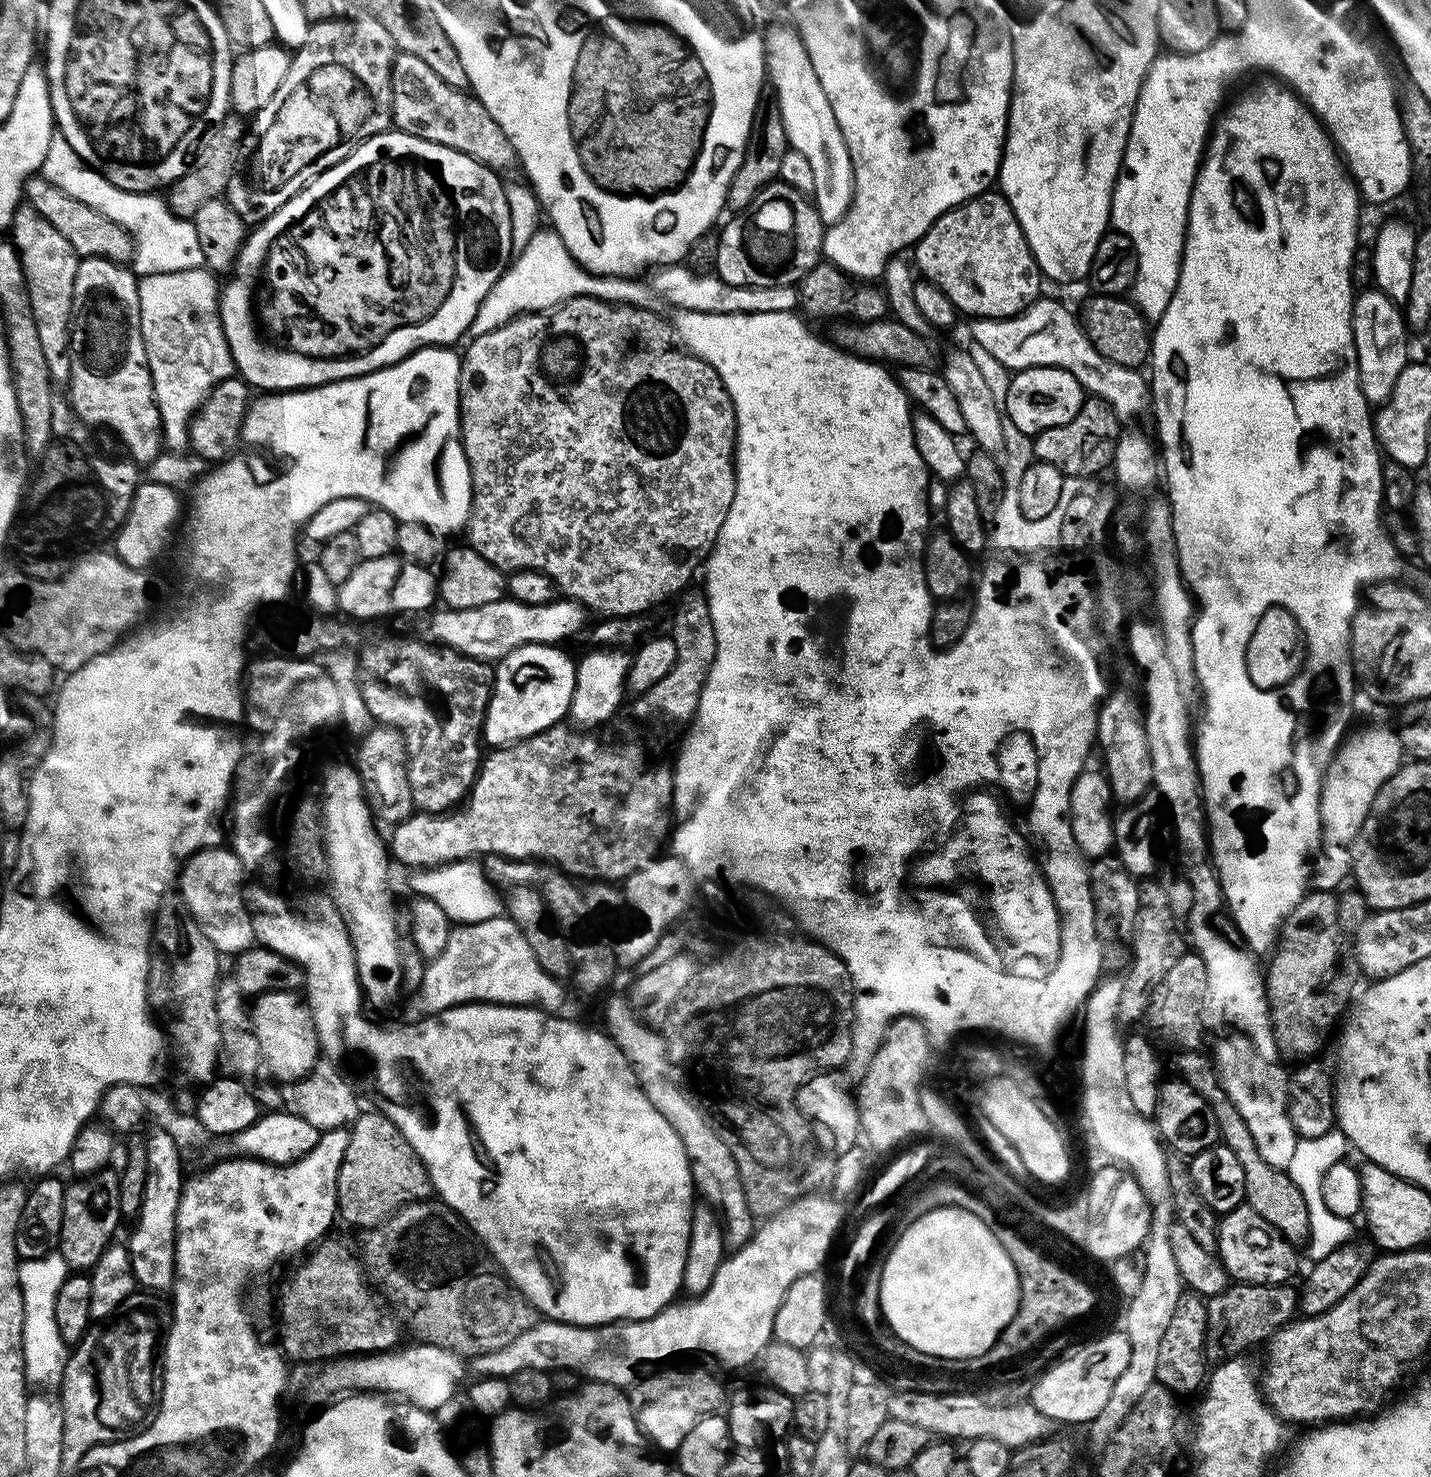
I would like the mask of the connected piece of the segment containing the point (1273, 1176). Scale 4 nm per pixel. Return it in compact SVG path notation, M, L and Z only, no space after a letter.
M1184 1050L1179 1053L1180 1072L1179 1075L1189 1086L1210 1106L1214 1114L1216 1124L1220 1128L1220 1140L1228 1148L1236 1152L1236 1157L1244 1175L1244 1198L1246 1203L1257 1211L1280 1235L1284 1236L1293 1246L1300 1246L1309 1239L1307 1206L1304 1204L1303 1196L1292 1184L1285 1171L1272 1168L1259 1158L1250 1132L1246 1130L1246 1122L1242 1122L1242 1114L1238 1114L1238 1106L1230 1102L1226 1090L1220 1084L1220 1077L1211 1059L1208 1060L1196 1050Z

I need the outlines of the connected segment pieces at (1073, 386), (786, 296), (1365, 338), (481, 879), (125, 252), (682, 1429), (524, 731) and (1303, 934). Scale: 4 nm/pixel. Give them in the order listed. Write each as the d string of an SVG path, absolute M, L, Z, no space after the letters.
M1027 368L1015 373L1008 380L1008 391L1002 399L1002 412L1006 420L1018 430L1035 434L1050 426L1062 426L1078 414L1084 404L1086 393L1080 383L1061 368Z
M665 265L657 269L650 279L650 286L662 299L676 305L681 311L708 313L772 313L791 312L799 307L797 287L758 287L744 288L730 286L729 283L716 275L700 276L689 270L685 265Z
M1371 290L1352 301L1352 341L1356 351L1356 365L1360 389L1369 405L1379 406L1387 402L1398 380L1398 374L1410 363L1408 356L1409 329L1404 323L1403 311L1384 292Z
M462 860L415 871L412 888L419 897L438 902L449 921L456 924L479 923L503 915L506 910L503 897L479 864L476 860Z
M35 174L24 184L23 195L29 204L29 207L35 209L36 212L42 214L44 218L64 238L74 247L76 255L81 259L90 257L104 257L107 260L114 261L116 264L127 265L131 263L135 256L135 244L132 236L120 224L114 223L105 215L99 214L85 203L72 199L64 192L58 190L43 175Z
M657 1370L645 1376L640 1383L632 1385L630 1399L632 1413L636 1416L640 1431L662 1451L675 1453L682 1438L686 1438L686 1434L694 1430L696 1423L713 1415L719 1409L716 1407L725 1403L726 1392L724 1396L719 1382L704 1372L668 1371L672 1370Z
M527 644L506 654L495 665L492 697L484 716L485 741L489 740L492 746L517 744L554 727L569 715L577 661L562 649L554 644Z
M1333 891L1306 892L1284 920L1272 960L1264 970L1275 1042L1282 1052L1290 1050L1298 1060L1320 1054L1338 1018L1349 1009L1354 982L1358 980L1355 955L1339 923L1337 906L1338 896Z

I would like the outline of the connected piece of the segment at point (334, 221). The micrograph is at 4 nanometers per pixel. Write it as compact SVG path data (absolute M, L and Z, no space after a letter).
M389 130L387 132L379 132L377 136L371 136L369 140L363 140L342 162L330 166L322 174L318 174L312 180L307 181L302 191L294 194L294 198L290 198L290 202L286 202L286 206L282 206L274 214L270 214L270 218L266 218L260 224L255 225L245 235L244 244L240 248L238 255L236 255L231 273L225 279L229 280L225 284L223 281L220 288L220 321L226 334L226 342L230 346L232 363L240 379L253 389L259 390L259 388L264 388L260 390L268 394L299 390L301 388L317 388L320 384L332 384L335 380L350 380L354 376L365 376L367 372L377 372L380 368L388 368L391 364L396 364L400 360L411 356L419 348L455 345L455 340L463 332L467 333L471 329L474 322L474 314L478 314L478 306L482 306L486 294L494 286L494 282L503 276L504 269L509 267L510 261L514 256L512 235L510 234L510 210L506 206L505 185L503 183L500 184L500 180L501 177L493 172L492 169L488 168L485 164L479 164L477 160L470 158L466 154L462 154L458 150L450 150L446 146L438 146L434 142L423 140L417 136L411 136L399 130Z

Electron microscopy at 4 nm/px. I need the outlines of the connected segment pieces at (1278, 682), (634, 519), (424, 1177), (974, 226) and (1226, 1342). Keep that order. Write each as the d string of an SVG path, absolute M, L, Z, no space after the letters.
M1272 600L1272 611L1256 616L1259 624L1252 624L1252 632L1248 632L1248 649L1246 656L1240 656L1240 660L1246 660L1246 670L1250 682L1254 682L1256 692L1284 692L1284 688L1292 688L1300 676L1304 676L1304 668L1308 668L1308 660L1312 660L1312 640L1308 640L1308 628L1298 626L1296 612L1288 608L1288 604L1280 604L1280 600Z
M579 296L559 304L557 308L546 308L543 312L525 312L518 314L513 320L508 320L498 330L490 330L490 334L472 336L468 349L463 349L460 361L460 437L464 439L464 453L472 471L472 518L470 533L472 532L471 547L481 556L488 557L488 561L505 570L523 570L529 568L535 572L545 572L555 580L559 591L569 600L577 600L585 609L593 613L604 612L605 617L640 616L647 608L663 602L667 596L675 597L689 587L688 579L696 572L696 567L703 565L716 545L718 534L726 522L726 514L730 514L730 502L734 502L736 489L736 415L734 406L730 402L730 394L722 386L722 378L709 366L705 360L681 350L674 343L674 329L667 319L656 313L652 308L639 308L633 304L614 304L611 300L599 300L593 296Z
M361 1111L350 1126L346 1154L336 1179L336 1206L341 1221L357 1228L381 1224L403 1205L431 1197L428 1173L413 1159L408 1146L399 1139L396 1127L381 1111Z
M999 191L983 192L981 196L973 196L972 199L959 204L957 208L941 214L930 226L930 230L926 230L922 239L916 241L914 251L916 251L915 271L919 275L921 272L924 275L921 277L927 283L938 286L938 290L942 290L946 298L950 298L957 313L964 315L965 312L968 318L1001 320L1025 312L1032 303L1041 299L1041 270L1036 264L1034 254L1026 242L1026 234L1010 202Z
M1229 1283L1224 1291L1206 1300L1204 1358L1208 1362L1235 1360L1245 1355L1251 1344L1263 1345L1283 1324L1297 1315L1297 1289L1291 1283L1248 1285Z

